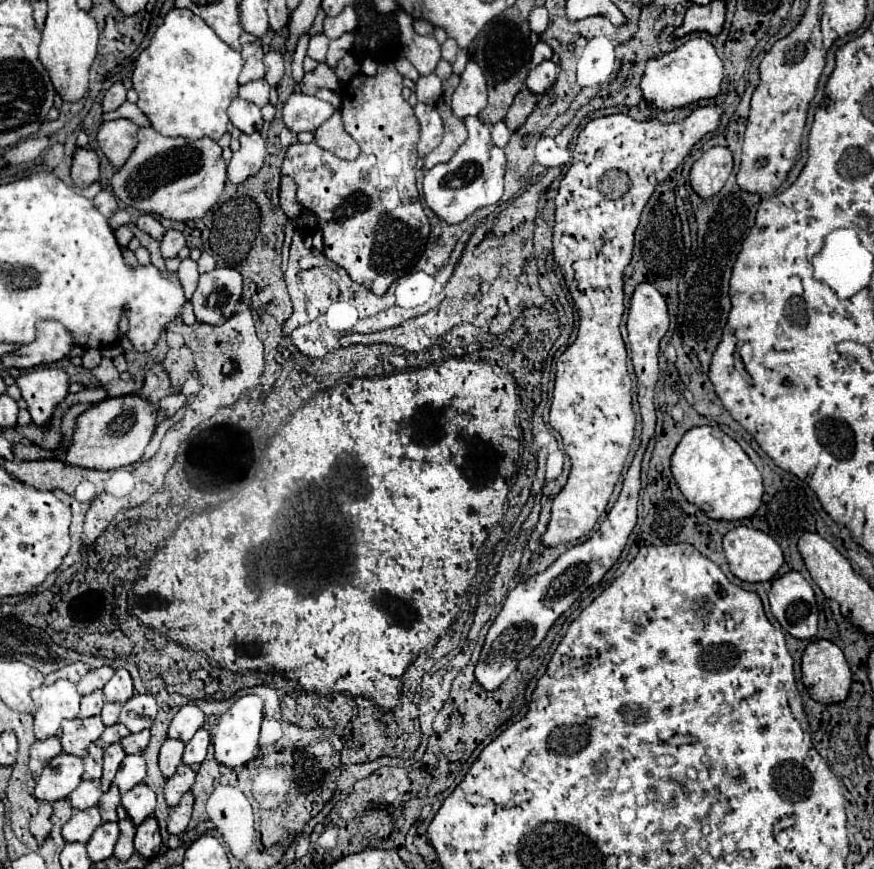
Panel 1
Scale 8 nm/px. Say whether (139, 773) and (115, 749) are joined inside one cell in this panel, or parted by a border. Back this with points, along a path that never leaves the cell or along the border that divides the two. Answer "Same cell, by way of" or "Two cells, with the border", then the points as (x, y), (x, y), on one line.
Two cells, with the border (114, 782), (114, 778), (117, 774), (118, 768), (121, 766), (123, 759), (126, 757), (126, 754)

